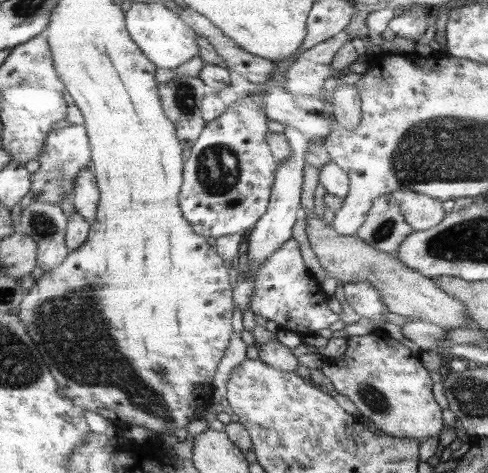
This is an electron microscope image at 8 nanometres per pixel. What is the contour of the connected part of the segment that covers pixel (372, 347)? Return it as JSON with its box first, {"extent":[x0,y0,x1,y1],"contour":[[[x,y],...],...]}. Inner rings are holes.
{"extent":[320,330,445,442],"contour":[[[379,330],[367,335],[351,335],[347,339],[345,353],[335,358],[323,358],[320,370],[330,379],[337,392],[348,397],[360,411],[361,416],[371,420],[380,430],[397,438],[414,438],[421,442],[438,438],[445,428],[443,409],[431,391],[431,372],[411,347],[395,337],[386,336]]]}

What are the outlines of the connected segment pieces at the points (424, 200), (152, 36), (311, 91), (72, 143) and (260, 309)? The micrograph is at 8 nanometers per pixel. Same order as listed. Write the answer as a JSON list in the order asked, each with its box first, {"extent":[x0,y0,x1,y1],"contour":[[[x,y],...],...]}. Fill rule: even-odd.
[{"extent":[392,188,447,231],"contour":[[[403,188],[392,193],[404,212],[405,220],[415,231],[426,231],[441,224],[447,214],[443,210],[443,201],[435,197],[412,192]]]},{"extent":[126,2,201,71],"contour":[[[133,2],[126,12],[126,26],[130,30],[133,41],[143,50],[147,59],[154,62],[159,70],[175,71],[182,64],[190,62],[201,54],[201,48],[197,44],[195,30],[181,20],[173,9],[167,8],[161,3],[141,4]]]},{"extent":[285,32,357,96],"contour":[[[341,32],[337,37],[301,54],[287,70],[285,91],[303,96],[318,96],[323,93],[325,80],[335,75],[331,69],[335,53],[345,44],[351,43],[354,38],[357,38],[354,34]]]},{"extent":[32,124,93,204],"contour":[[[63,124],[47,137],[39,160],[40,167],[32,174],[32,200],[42,200],[51,204],[61,204],[65,196],[72,198],[76,180],[82,170],[93,167],[92,147],[88,128],[83,125]]]},{"extent":[250,239,339,339],"contour":[[[294,239],[286,242],[273,256],[270,256],[254,276],[255,293],[250,308],[256,315],[272,320],[278,329],[296,333],[301,339],[304,336],[315,336],[319,330],[329,328],[337,320],[339,313],[329,308],[329,297],[319,286],[317,279],[311,275],[301,256],[299,242]]]}]

